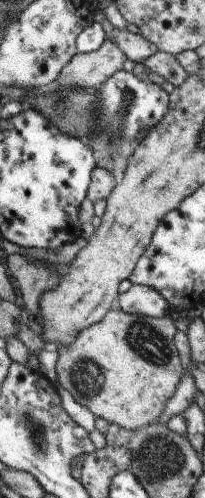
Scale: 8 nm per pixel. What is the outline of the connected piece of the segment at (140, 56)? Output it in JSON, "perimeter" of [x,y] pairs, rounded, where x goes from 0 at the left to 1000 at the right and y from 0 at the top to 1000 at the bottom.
{"perimeter":[[[566,58],[556,62],[556,82],[576,94],[649,122],[678,141],[693,139],[707,122],[776,102],[771,92],[722,82],[683,64],[649,64],[634,58]]]}

